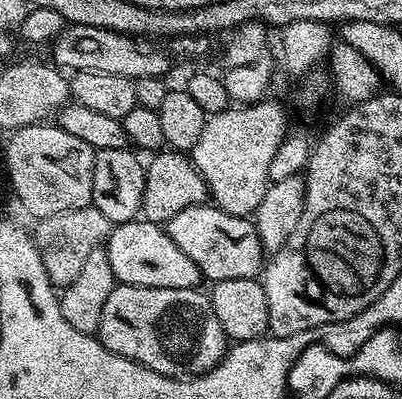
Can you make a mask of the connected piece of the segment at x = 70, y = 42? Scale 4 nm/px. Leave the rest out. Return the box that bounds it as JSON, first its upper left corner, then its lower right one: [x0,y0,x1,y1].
[51,24,174,79]

